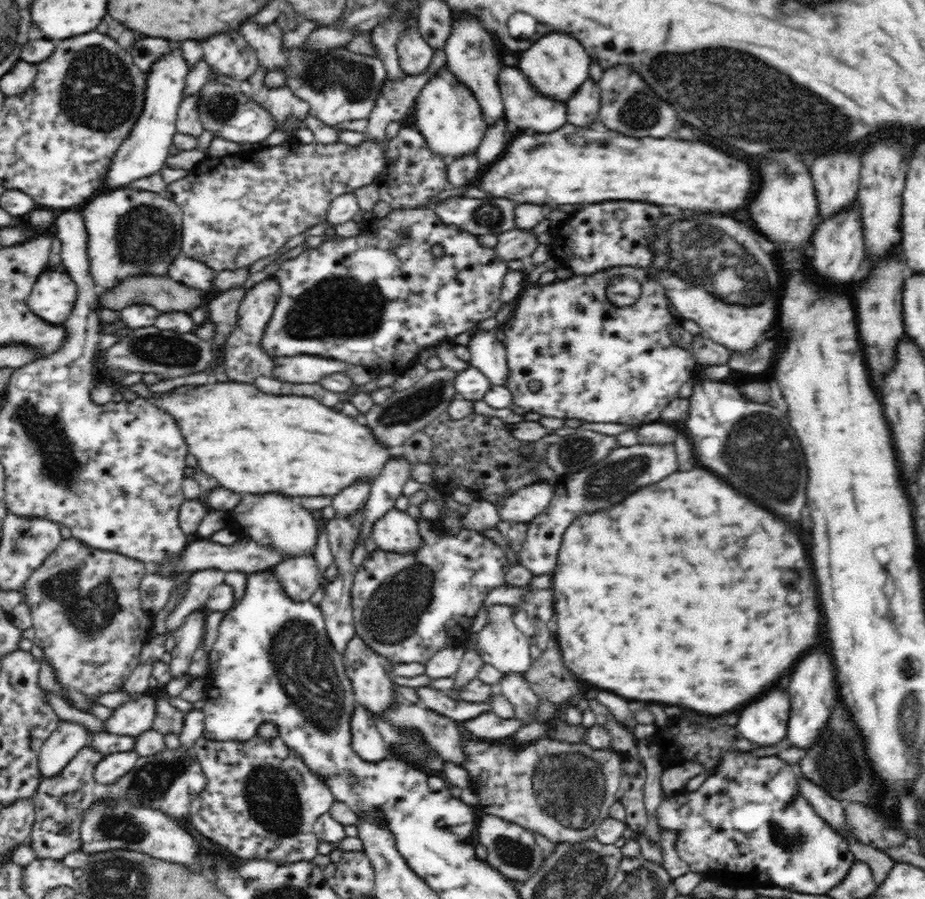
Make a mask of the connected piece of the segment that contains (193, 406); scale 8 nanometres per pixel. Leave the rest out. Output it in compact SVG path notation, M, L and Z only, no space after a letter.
M228 381L219 382L216 384L206 384L206 386L184 385L177 387L169 392L152 393L148 398L150 402L158 409L168 413L176 419L177 426L180 427L181 434L184 435L188 452L197 458L197 464L206 474L213 476L222 487L237 493L255 493L265 494L266 492L280 492L284 496L300 496L300 497L316 497L316 496L336 496L340 490L344 490L358 482L358 480L367 480L373 482L373 479L382 472L384 464L392 458L388 453L388 449L378 442L374 437L370 427L360 424L356 418L352 418L342 413L335 411L332 407L324 406L319 400L312 396L272 396L272 394L264 394L260 392L254 384L236 384L236 382L250 382L250 381Z

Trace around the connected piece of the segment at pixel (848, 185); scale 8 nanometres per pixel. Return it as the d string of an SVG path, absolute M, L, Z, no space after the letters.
M824 154L814 160L810 170L821 221L848 209L857 200L860 158L856 154Z

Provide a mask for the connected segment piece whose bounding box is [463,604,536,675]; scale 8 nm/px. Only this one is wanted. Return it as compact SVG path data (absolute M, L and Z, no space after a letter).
M504 604L490 607L487 614L490 623L478 634L469 635L463 647L476 649L486 664L494 666L503 674L518 672L524 675L536 662L530 657L530 637L525 636L514 625L513 614L516 610L516 608Z

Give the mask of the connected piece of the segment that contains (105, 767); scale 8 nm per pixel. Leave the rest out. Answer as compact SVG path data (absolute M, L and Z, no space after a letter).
M135 750L104 755L94 768L94 780L100 784L116 783L130 774L138 758L139 754Z

